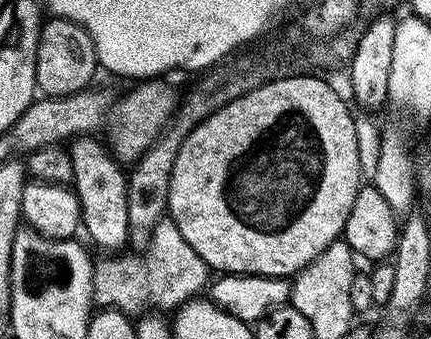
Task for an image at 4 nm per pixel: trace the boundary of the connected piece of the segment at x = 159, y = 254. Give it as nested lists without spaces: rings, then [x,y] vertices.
[[[165,216],[155,224],[153,235],[144,247],[145,267],[141,270],[141,290],[150,302],[150,307],[160,308],[165,312],[173,312],[198,297],[210,285],[211,267],[183,240],[173,219]]]

